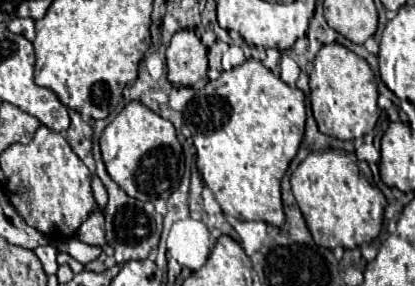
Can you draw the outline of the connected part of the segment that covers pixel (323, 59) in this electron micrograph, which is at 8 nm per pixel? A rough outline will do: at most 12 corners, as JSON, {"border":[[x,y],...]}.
{"border":[[339,43],[313,61],[319,131],[357,139],[379,119],[367,61]]}

